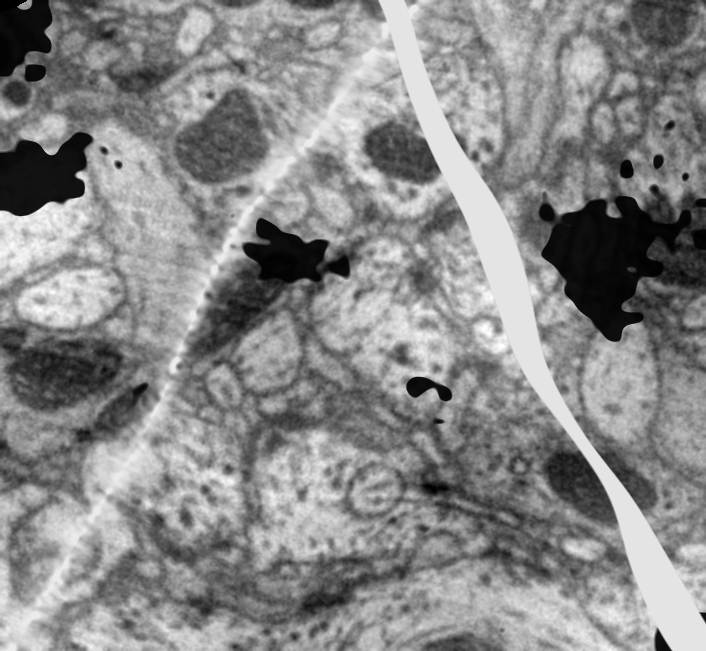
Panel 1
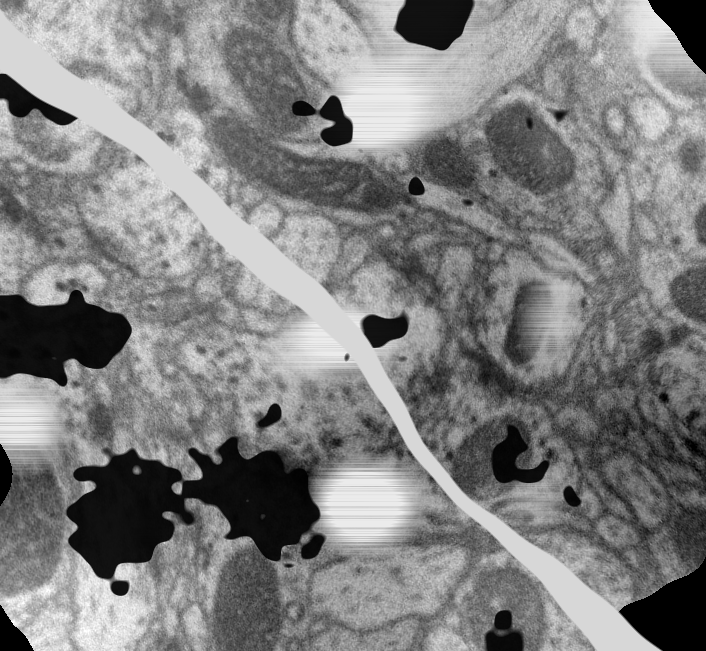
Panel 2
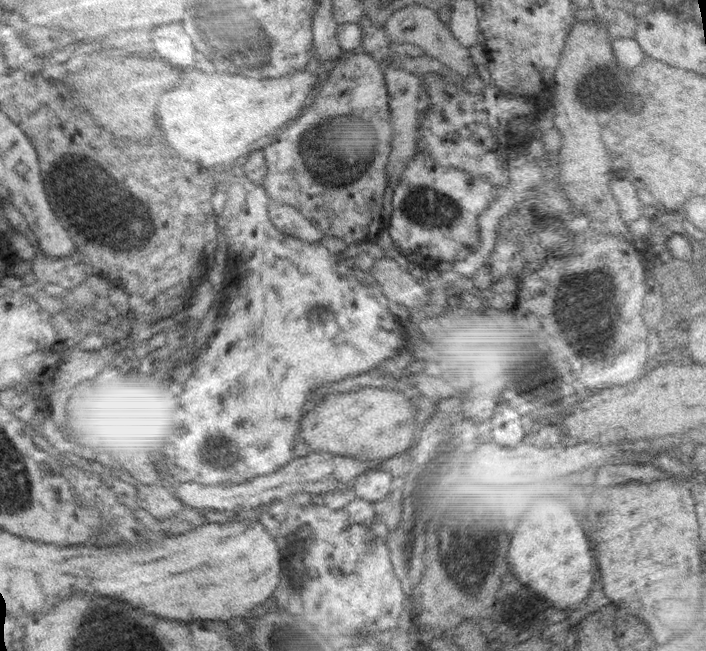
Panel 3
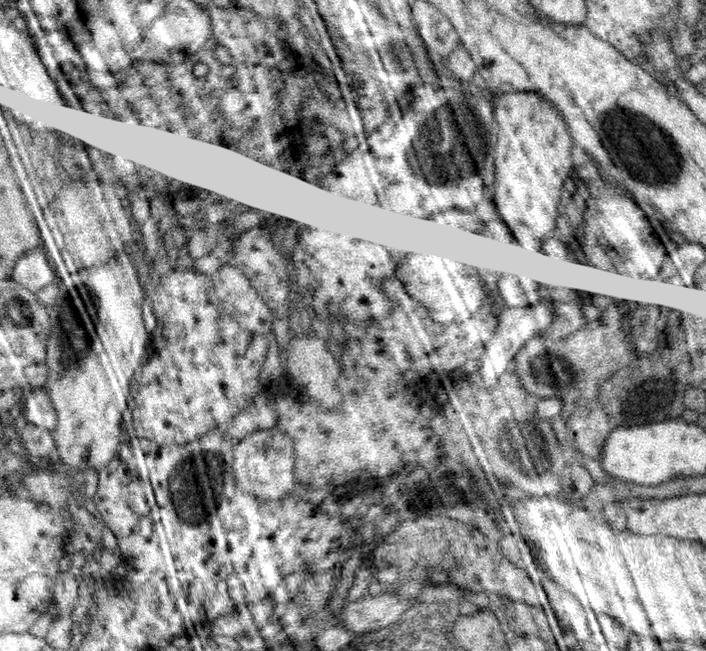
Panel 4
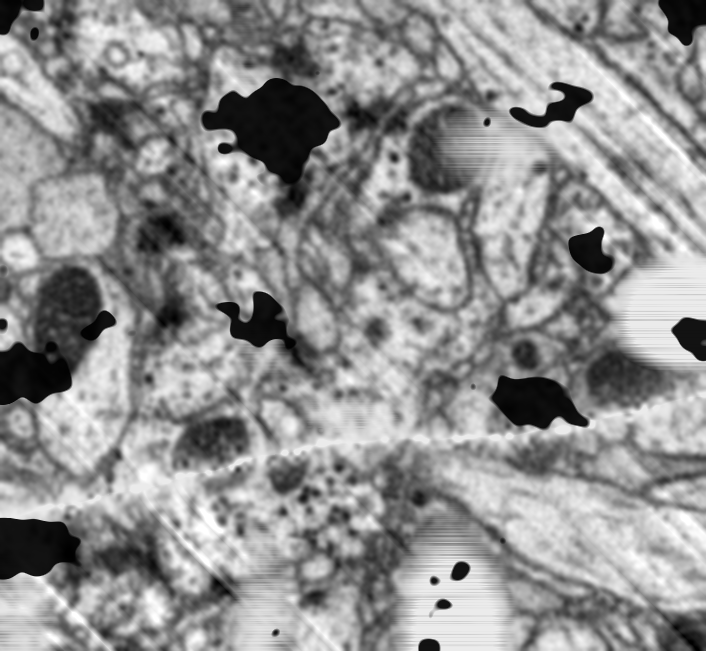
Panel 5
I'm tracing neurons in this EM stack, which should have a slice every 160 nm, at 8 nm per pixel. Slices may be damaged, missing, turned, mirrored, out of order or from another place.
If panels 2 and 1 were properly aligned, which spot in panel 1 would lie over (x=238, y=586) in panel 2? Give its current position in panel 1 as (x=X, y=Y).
(x=568, y=485)

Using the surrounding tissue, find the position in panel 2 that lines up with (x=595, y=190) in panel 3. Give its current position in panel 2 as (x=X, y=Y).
(x=621, y=228)

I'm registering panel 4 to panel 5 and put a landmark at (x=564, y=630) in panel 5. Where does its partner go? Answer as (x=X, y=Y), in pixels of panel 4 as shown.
(x=556, y=650)

